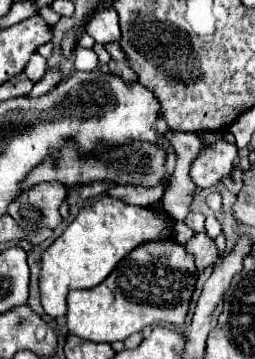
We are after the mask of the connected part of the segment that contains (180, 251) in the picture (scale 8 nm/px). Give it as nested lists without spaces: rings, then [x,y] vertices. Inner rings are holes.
[[[146,243],[146,247],[134,249],[128,259],[122,259],[122,263],[100,285],[68,293],[68,333],[88,341],[114,343],[124,341],[136,331],[142,331],[146,325],[180,327],[190,305],[194,283],[194,259],[180,243]]]

